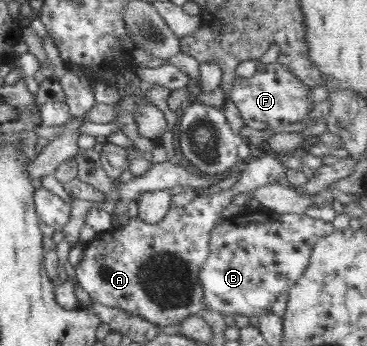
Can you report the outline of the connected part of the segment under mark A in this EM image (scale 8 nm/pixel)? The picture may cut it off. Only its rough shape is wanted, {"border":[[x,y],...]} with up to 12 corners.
{"border":[[269,155],[230,189],[97,234],[93,302],[157,326],[206,308],[199,271],[232,198],[287,179]]}

